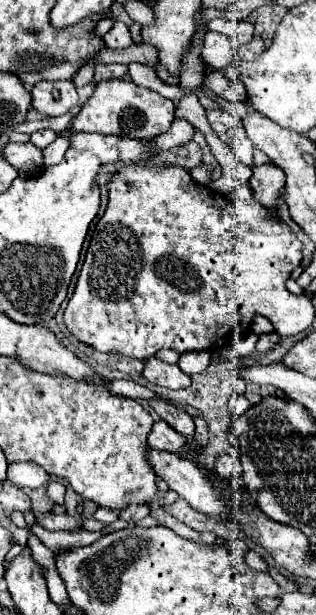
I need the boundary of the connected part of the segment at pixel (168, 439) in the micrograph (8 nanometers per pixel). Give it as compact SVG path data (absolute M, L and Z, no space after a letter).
M156 421L152 425L152 431L148 435L148 445L160 451L170 451L170 453L178 453L184 445L184 437L178 435L168 423L164 421Z

